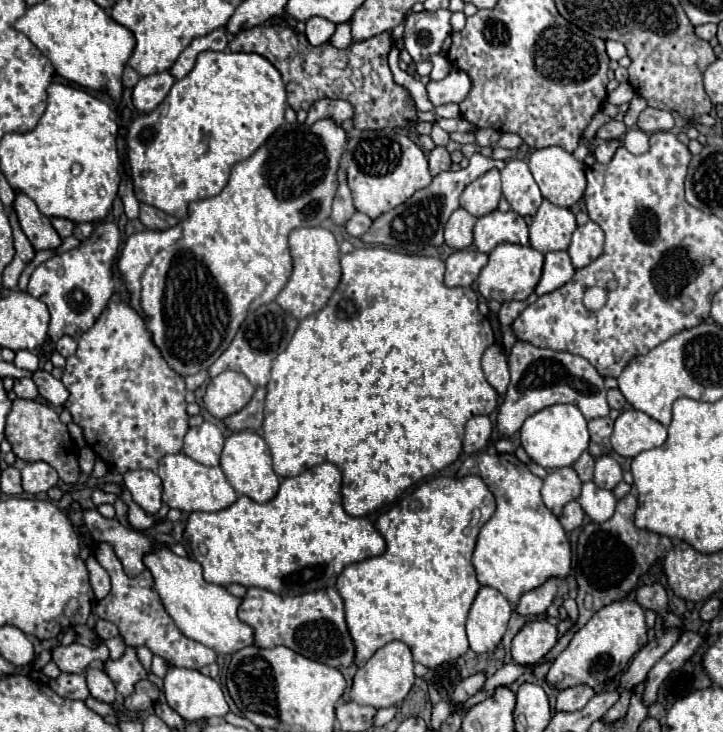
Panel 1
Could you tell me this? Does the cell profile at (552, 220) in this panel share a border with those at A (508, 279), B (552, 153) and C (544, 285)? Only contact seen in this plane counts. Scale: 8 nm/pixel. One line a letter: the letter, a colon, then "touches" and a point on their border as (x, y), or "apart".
A: touches (536, 249)
B: touches (556, 204)
C: touches (555, 250)

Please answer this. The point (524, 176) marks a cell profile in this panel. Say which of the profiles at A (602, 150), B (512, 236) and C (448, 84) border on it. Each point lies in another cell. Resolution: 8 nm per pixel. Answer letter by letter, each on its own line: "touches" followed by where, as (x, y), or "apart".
A: apart
B: touches (519, 213)
C: apart

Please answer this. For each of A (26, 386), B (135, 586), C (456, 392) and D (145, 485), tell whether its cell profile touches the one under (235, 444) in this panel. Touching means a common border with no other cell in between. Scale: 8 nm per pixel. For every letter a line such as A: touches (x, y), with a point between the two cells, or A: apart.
A: apart
B: apart
C: touches (270, 456)
D: apart

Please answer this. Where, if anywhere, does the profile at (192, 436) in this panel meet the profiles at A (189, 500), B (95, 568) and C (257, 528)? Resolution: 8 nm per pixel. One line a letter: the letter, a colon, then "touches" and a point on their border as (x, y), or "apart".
A: touches (198, 461)
B: apart
C: apart

